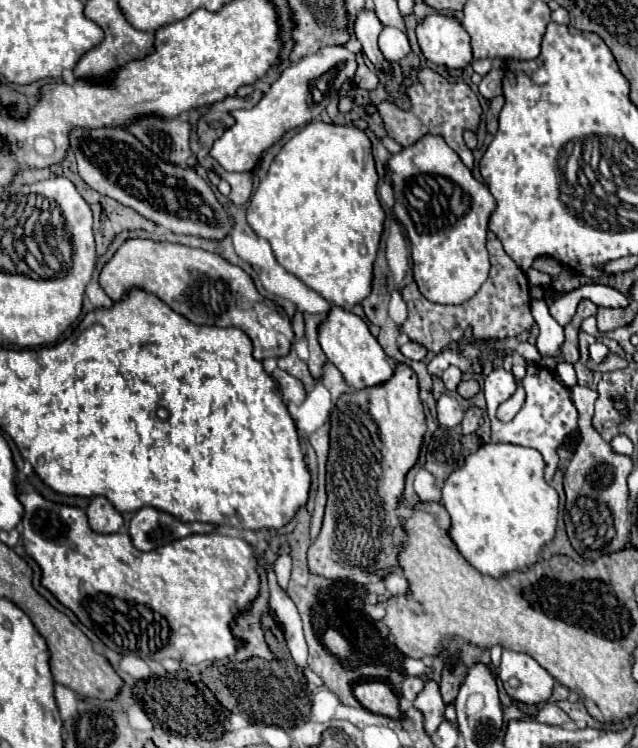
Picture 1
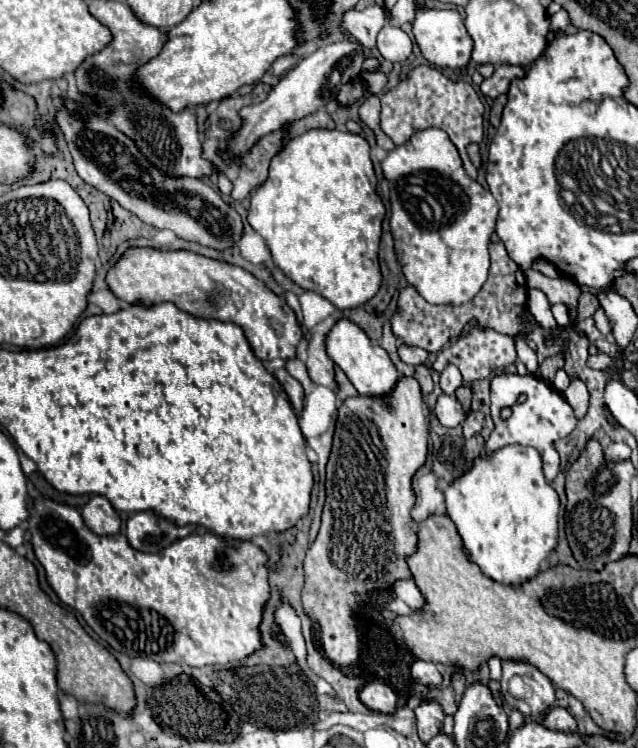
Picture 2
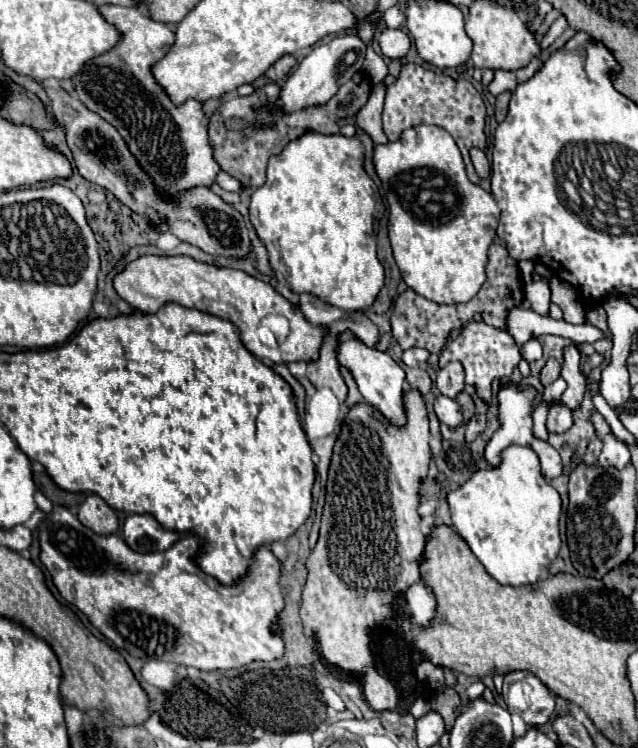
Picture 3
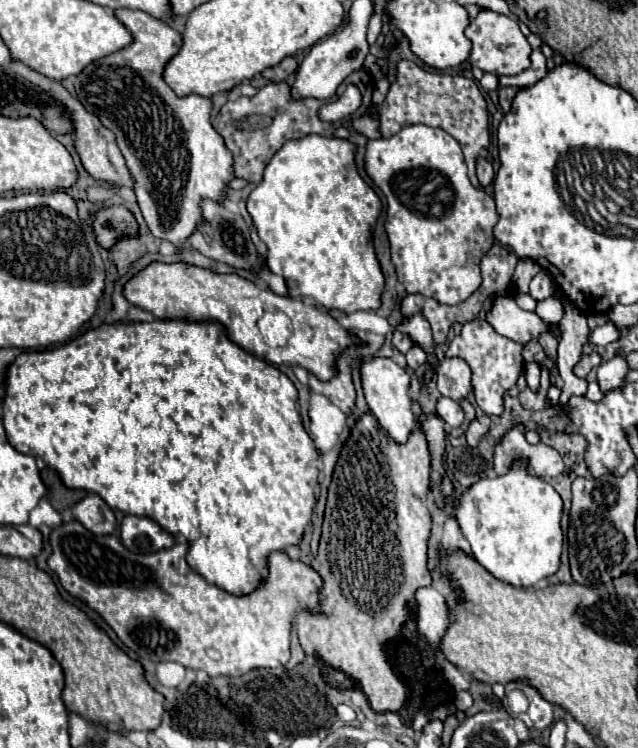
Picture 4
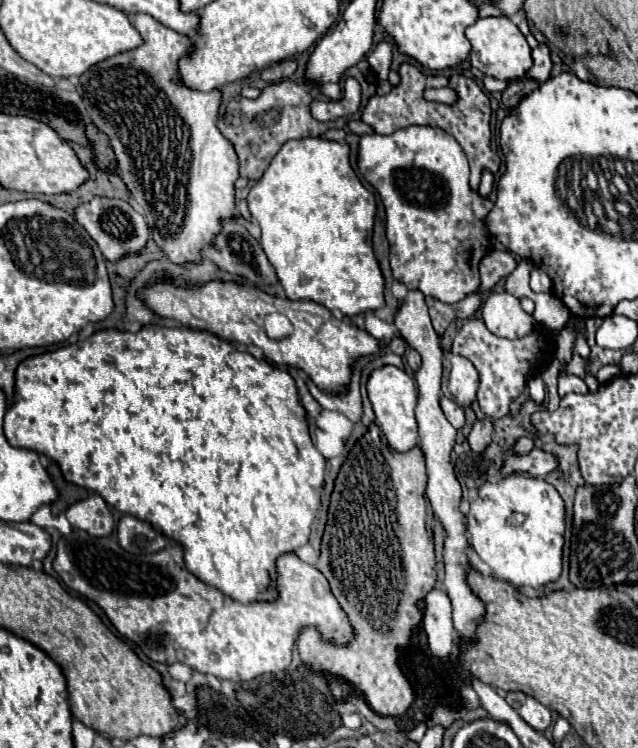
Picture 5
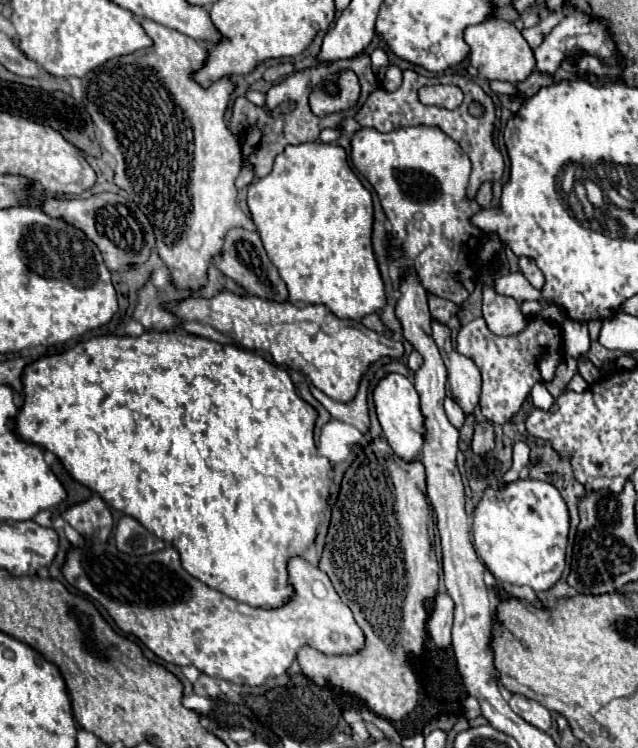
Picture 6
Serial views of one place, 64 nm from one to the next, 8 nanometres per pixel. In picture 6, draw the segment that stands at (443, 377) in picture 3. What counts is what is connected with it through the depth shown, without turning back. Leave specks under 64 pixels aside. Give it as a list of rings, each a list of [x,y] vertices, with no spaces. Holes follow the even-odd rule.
[[[432,318],[432,338],[442,354],[442,360],[448,370],[446,394],[460,404],[464,414],[472,414],[480,398],[480,370],[472,360],[456,352],[450,338],[450,328]]]

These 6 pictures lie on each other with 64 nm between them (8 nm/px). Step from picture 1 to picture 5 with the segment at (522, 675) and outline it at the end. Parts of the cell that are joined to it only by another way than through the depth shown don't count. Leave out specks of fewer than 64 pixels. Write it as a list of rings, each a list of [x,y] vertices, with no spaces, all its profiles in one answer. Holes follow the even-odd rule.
[[[508,692],[506,696],[506,702],[512,706],[512,704],[520,704],[516,708],[516,712],[520,714],[520,718],[524,722],[528,722],[534,730],[546,730],[550,724],[552,724],[552,714],[550,710],[540,704],[538,700],[534,700],[532,696],[526,696],[522,692]]]

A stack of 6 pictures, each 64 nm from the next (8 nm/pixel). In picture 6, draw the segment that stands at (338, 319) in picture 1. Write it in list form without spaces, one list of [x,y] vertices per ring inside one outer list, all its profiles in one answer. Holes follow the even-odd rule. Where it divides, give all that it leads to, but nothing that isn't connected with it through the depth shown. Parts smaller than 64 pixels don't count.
[[[400,374],[386,376],[374,388],[374,402],[376,402],[376,412],[378,412],[378,420],[382,424],[384,436],[388,440],[390,448],[394,450],[394,454],[398,458],[402,458],[404,462],[420,460],[420,454],[424,448],[426,426],[424,426],[424,416],[420,412],[420,400],[418,400],[418,394],[416,394],[412,382]]]

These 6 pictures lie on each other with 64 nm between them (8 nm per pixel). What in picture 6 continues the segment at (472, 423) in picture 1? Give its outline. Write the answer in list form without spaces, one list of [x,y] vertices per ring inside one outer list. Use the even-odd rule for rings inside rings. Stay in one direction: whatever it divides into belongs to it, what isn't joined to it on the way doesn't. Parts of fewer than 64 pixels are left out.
[[[480,422],[476,424],[476,432],[474,432],[474,440],[472,440],[472,450],[474,454],[488,454],[494,448],[494,428],[490,422]]]

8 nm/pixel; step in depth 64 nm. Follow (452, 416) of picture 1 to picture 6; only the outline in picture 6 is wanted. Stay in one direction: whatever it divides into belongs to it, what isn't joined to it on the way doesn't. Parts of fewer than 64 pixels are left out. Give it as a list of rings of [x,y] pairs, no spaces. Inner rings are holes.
[[[446,398],[446,400],[444,400],[444,410],[446,410],[448,420],[450,420],[456,428],[460,428],[460,426],[464,424],[464,412],[460,412],[460,406],[458,406],[452,398]]]

